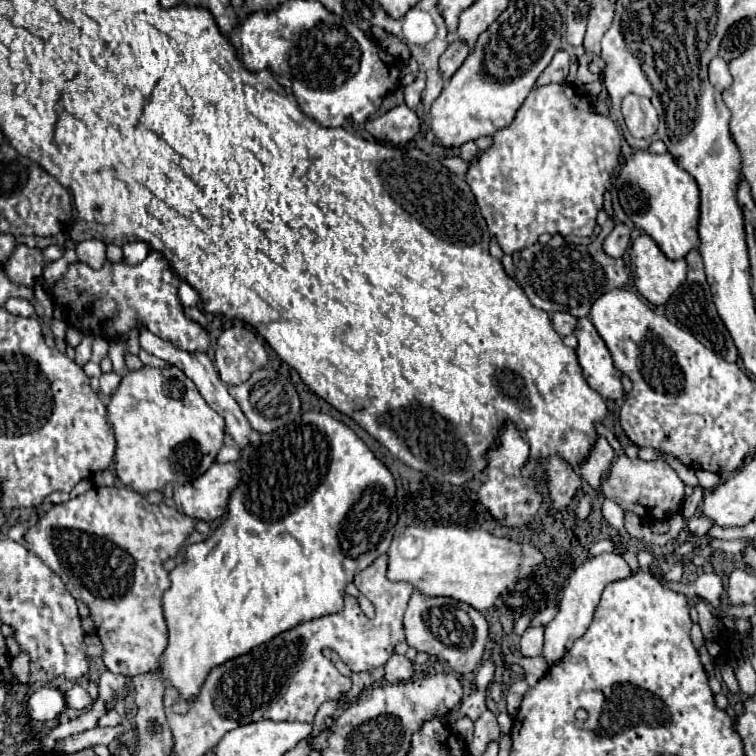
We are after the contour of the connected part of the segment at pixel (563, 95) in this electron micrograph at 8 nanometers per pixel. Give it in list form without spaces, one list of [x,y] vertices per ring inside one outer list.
[[[549,84],[549,86],[537,86],[529,92],[525,104],[519,108],[515,120],[505,126],[503,130],[495,132],[493,134],[493,140],[491,140],[491,146],[479,156],[479,160],[469,166],[467,170],[467,182],[469,182],[469,188],[471,192],[475,194],[475,200],[477,200],[477,206],[487,222],[487,228],[489,228],[489,234],[491,238],[497,240],[497,244],[501,246],[501,250],[505,254],[513,254],[517,250],[523,250],[525,246],[531,246],[537,242],[537,238],[541,234],[561,234],[561,236],[569,236],[569,234],[575,234],[575,236],[591,236],[593,234],[593,228],[595,228],[595,218],[597,218],[597,212],[603,210],[603,194],[609,190],[611,186],[611,174],[615,170],[615,166],[619,164],[619,156],[621,156],[621,132],[619,128],[613,124],[613,120],[609,116],[601,116],[593,110],[591,102],[587,100],[585,94],[579,94],[575,88],[567,86],[567,84]]]

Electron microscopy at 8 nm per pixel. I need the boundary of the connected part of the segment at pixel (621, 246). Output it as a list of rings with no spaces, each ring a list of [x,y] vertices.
[[[617,222],[613,232],[605,238],[603,242],[603,250],[613,256],[613,258],[619,258],[625,254],[627,246],[629,246],[629,240],[631,240],[631,228],[623,222]]]

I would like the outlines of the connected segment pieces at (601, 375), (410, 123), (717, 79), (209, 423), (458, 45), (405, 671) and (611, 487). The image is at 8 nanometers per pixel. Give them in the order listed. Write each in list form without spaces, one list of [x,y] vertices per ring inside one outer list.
[[[581,318],[575,326],[575,336],[579,340],[577,356],[583,368],[583,376],[593,390],[597,390],[603,398],[619,400],[623,398],[621,374],[615,370],[611,354],[601,340],[589,318]]]
[[[399,104],[383,116],[365,122],[365,130],[375,136],[375,140],[387,140],[391,144],[407,144],[419,132],[419,126],[419,116],[405,104]]]
[[[715,56],[715,58],[711,60],[711,64],[709,64],[709,80],[711,80],[711,84],[713,84],[719,92],[727,90],[727,88],[733,84],[731,72],[729,72],[727,62],[725,62],[723,58]]]
[[[145,366],[143,370],[127,372],[117,392],[111,396],[111,402],[107,404],[107,414],[117,440],[115,450],[117,478],[139,494],[147,494],[153,490],[163,492],[169,482],[189,484],[193,478],[199,478],[201,474],[205,474],[205,470],[209,470],[209,466],[215,462],[217,452],[223,446],[225,428],[223,418],[207,406],[195,384],[175,366],[171,366],[169,370]]]
[[[453,42],[443,54],[441,54],[441,58],[439,58],[439,70],[441,70],[441,76],[443,78],[451,78],[459,68],[461,68],[461,64],[465,62],[465,58],[467,58],[467,54],[469,54],[469,48],[463,44],[463,42]]]
[[[393,654],[387,664],[385,664],[385,680],[389,684],[397,684],[397,682],[409,682],[415,674],[413,668],[413,660],[409,660],[407,656],[401,654]]]
[[[617,456],[611,462],[609,476],[607,480],[601,482],[601,490],[605,498],[617,502],[623,512],[631,512],[639,516],[645,524],[651,524],[655,520],[667,520],[675,516],[683,504],[685,498],[685,486],[675,474],[675,470],[665,462],[665,460],[653,460],[653,462],[643,462],[639,458],[629,458],[629,456]]]

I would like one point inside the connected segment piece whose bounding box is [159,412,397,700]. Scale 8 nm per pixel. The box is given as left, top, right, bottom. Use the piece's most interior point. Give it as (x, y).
(314, 507)

